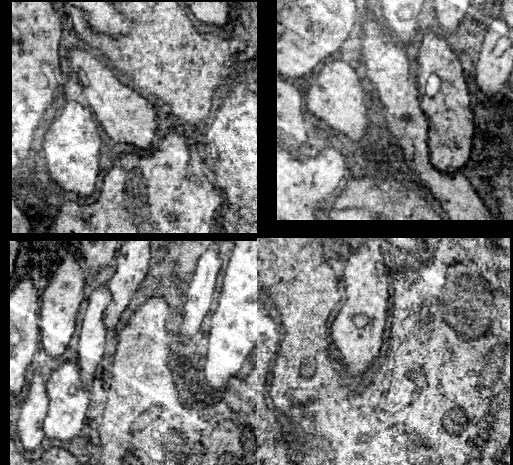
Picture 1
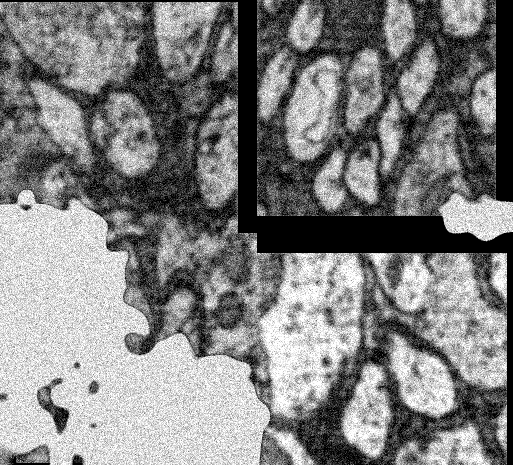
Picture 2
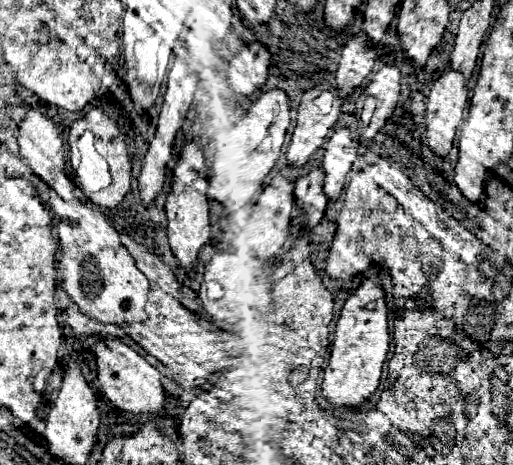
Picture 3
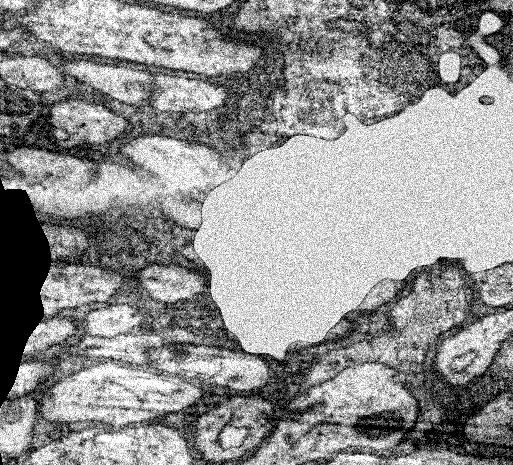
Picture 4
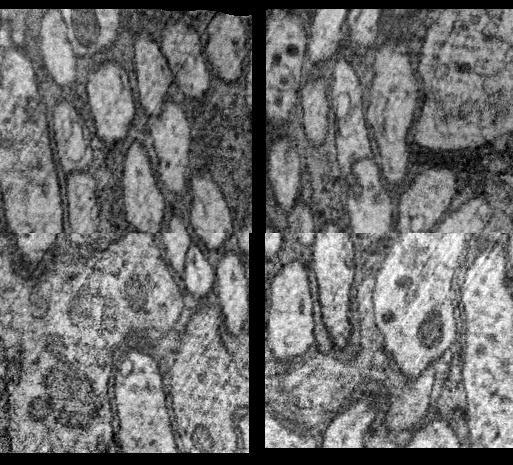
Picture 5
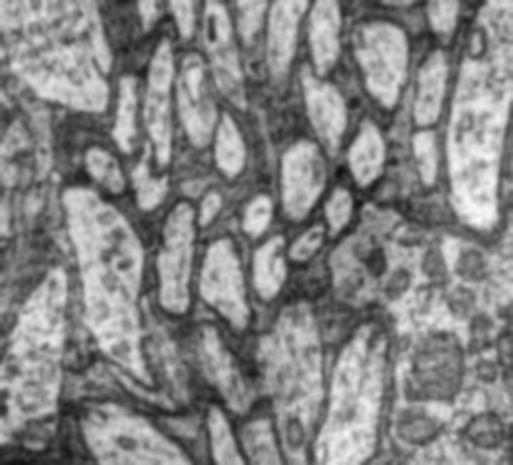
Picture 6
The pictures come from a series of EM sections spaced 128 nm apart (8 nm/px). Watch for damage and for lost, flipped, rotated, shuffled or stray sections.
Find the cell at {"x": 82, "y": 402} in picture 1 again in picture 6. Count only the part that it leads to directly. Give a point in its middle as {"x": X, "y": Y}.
{"x": 306, "y": 244}

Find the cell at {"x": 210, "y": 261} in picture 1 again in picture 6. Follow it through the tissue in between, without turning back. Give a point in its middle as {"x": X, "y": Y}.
{"x": 424, "y": 142}

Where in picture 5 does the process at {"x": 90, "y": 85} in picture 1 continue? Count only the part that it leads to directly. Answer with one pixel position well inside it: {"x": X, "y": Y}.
{"x": 341, "y": 442}

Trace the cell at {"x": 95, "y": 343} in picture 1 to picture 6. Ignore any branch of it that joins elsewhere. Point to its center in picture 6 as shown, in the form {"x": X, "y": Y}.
{"x": 339, "y": 208}

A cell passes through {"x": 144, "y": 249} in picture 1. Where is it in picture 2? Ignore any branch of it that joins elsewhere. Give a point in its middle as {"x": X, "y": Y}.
{"x": 418, "y": 81}

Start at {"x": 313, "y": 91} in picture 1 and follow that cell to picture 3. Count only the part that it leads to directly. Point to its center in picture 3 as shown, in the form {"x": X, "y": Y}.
{"x": 101, "y": 165}

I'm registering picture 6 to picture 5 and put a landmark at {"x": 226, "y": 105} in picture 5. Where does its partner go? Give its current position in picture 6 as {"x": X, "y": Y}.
{"x": 253, "y": 40}

